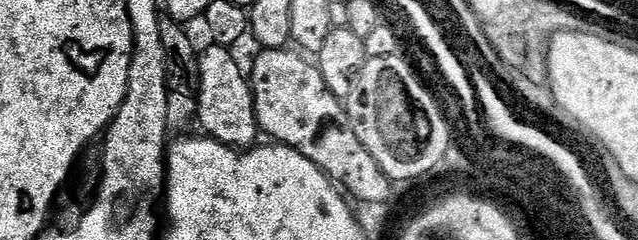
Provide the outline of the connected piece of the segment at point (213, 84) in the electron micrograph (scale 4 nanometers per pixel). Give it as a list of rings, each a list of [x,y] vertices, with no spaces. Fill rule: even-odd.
[[[206,44],[204,50],[200,50],[198,59],[199,83],[195,96],[197,103],[197,121],[201,124],[200,132],[206,137],[214,137],[219,143],[230,145],[233,149],[246,150],[256,146],[259,141],[257,127],[257,112],[255,111],[255,99],[253,98],[253,86],[250,78],[241,70],[239,62],[233,58],[234,50],[224,45]]]

